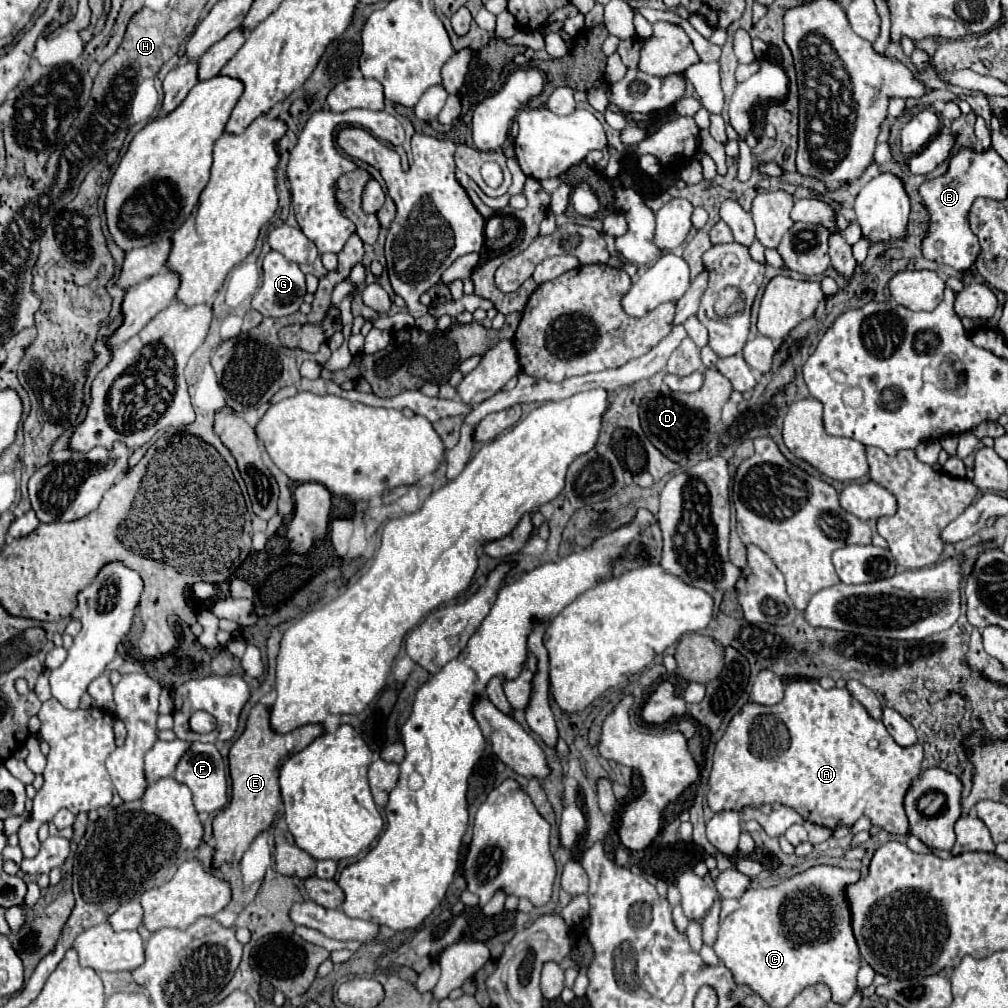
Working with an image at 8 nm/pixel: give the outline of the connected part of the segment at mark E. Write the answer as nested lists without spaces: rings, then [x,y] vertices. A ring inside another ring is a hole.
[[[255,704],[245,732],[235,740],[229,752],[229,774],[233,784],[233,798],[227,808],[223,808],[215,820],[213,820],[213,836],[215,836],[215,866],[221,866],[223,862],[241,860],[243,852],[249,848],[253,838],[267,830],[275,818],[277,806],[281,802],[279,792],[279,770],[281,764],[291,756],[307,748],[317,736],[325,732],[323,724],[305,724],[299,726],[287,734],[279,734],[271,728],[271,722],[267,718],[269,708],[263,704]]]

